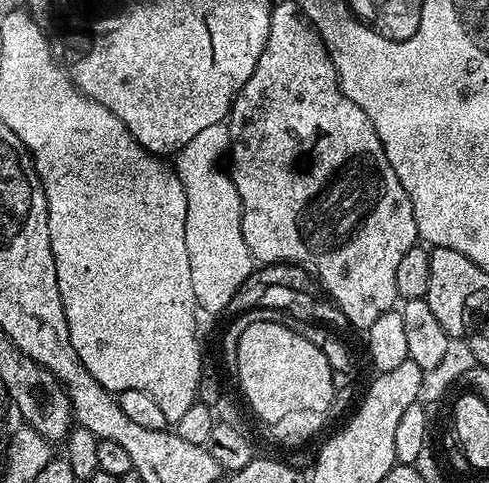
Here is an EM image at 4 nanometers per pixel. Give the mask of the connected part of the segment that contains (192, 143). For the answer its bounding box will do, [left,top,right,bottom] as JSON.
[172,122,256,315]

